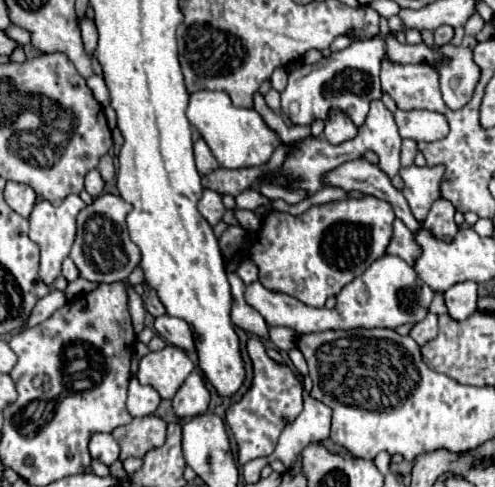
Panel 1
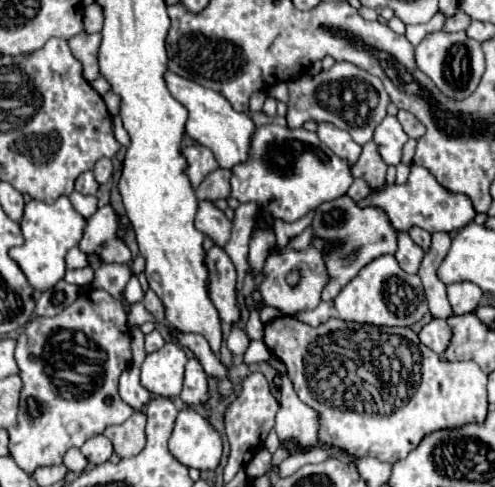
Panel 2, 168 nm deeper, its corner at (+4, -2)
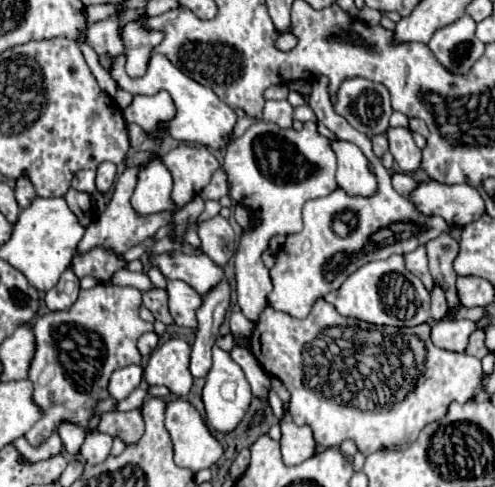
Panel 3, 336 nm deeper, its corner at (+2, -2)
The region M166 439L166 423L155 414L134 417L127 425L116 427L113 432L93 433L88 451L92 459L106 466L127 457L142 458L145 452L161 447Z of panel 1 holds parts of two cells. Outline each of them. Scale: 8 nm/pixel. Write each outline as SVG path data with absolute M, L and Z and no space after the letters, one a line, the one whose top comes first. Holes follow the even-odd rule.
M155 414L134 417L127 425L110 432L120 448L120 460L142 458L145 452L161 447L166 439L166 423Z
M107 432L93 433L90 436L88 451L92 459L97 459L106 466L120 459L119 445Z

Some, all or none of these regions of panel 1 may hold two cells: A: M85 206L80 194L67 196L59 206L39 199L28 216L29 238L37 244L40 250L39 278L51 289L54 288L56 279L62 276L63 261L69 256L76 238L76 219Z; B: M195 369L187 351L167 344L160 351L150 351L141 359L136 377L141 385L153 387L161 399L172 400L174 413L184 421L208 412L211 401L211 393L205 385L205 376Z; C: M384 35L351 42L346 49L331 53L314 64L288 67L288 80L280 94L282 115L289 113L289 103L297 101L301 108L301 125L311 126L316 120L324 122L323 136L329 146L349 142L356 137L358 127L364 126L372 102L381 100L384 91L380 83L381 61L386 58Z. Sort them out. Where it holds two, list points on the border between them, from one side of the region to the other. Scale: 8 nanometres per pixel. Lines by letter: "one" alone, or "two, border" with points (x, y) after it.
A: one
B: two, border (194, 370), (184, 379), (172, 399)
C: two, border (323, 121), (331, 112), (339, 112), (343, 113), (357, 128)

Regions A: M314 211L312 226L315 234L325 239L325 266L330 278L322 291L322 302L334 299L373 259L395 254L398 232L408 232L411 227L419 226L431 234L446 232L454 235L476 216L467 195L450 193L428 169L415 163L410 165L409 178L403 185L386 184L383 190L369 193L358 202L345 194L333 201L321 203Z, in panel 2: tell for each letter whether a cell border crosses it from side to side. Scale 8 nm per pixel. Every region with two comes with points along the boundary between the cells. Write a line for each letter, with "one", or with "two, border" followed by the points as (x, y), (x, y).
A: two, border (357, 202), (363, 208), (366, 206), (378, 208), (387, 218), (388, 223), (398, 231)

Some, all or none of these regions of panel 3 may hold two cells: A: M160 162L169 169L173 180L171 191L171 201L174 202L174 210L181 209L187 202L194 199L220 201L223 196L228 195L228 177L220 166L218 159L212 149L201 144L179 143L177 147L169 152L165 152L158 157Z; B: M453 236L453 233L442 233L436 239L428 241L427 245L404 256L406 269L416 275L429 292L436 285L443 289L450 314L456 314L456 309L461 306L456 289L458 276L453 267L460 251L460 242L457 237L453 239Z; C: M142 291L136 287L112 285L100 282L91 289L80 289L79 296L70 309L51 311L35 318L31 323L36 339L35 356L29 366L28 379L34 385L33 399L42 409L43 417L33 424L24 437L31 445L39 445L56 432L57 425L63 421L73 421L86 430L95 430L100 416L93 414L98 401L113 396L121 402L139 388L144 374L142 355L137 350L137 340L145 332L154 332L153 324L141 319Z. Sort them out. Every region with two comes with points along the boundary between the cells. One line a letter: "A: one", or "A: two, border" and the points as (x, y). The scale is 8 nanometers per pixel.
A: two, border (219, 165), (207, 184), (200, 191), (198, 198)
B: two, border (424, 246), (427, 255), (427, 267), (436, 284)
C: two, border (142, 365), (133, 363), (117, 368), (106, 382), (106, 391), (109, 395)

